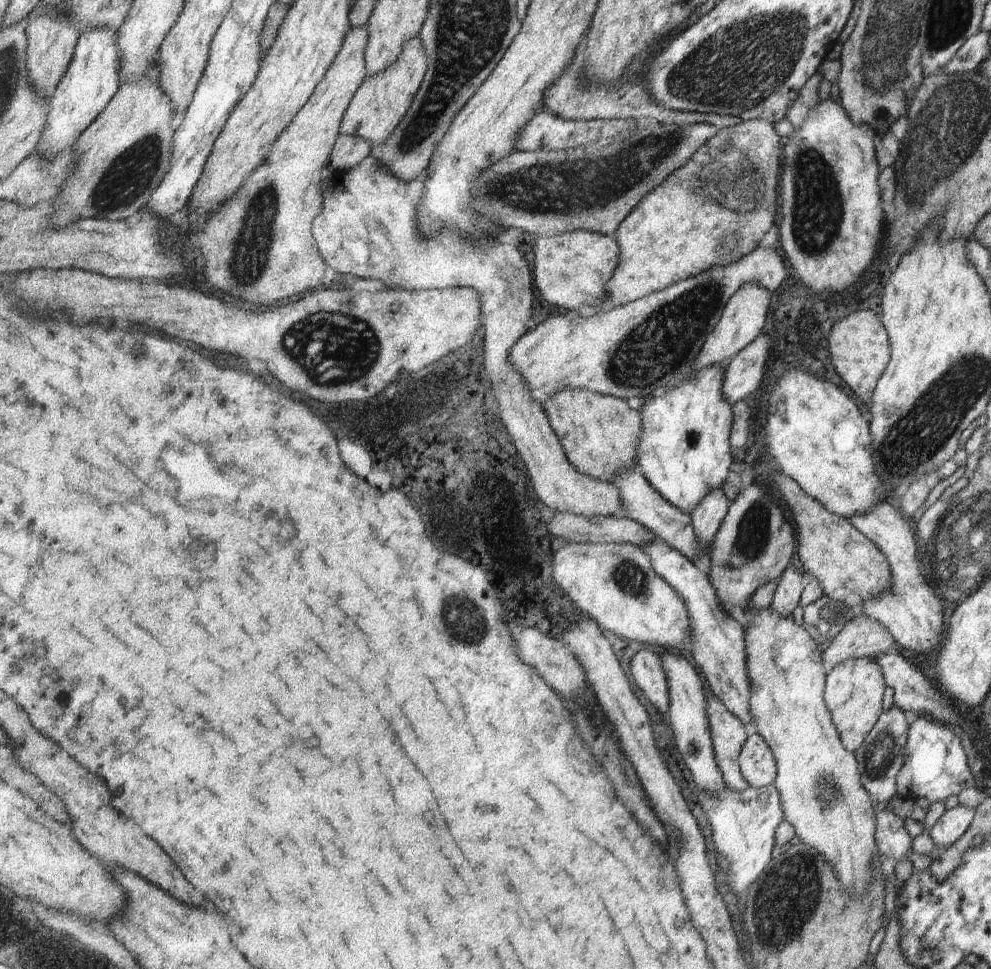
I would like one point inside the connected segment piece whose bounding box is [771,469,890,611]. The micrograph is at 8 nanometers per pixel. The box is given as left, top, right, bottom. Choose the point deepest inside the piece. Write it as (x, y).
(849, 568)

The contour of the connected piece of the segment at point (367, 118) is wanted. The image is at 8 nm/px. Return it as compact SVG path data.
M421 36L407 40L403 46L403 54L397 62L375 76L368 76L355 93L342 122L342 133L371 140L373 151L377 153L410 111L415 95L426 78L428 59L426 45L423 44Z

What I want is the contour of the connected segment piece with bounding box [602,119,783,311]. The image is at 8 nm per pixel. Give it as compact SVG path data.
M749 119L729 128L718 129L717 134L711 136L705 144L702 144L699 150L695 152L695 156L683 168L679 168L677 172L670 174L669 178L661 186L658 186L653 192L647 194L639 202L638 206L634 208L634 211L619 224L618 231L615 234L614 239L618 240L619 248L622 248L622 255L619 256L619 266L615 270L613 278L607 284L607 295L605 296L605 300L603 300L604 305L602 309L609 311L615 307L635 302L645 296L665 290L665 288L669 288L681 280L687 280L689 276L697 276L699 272L705 272L711 267L725 266L725 264L737 262L737 260L749 254L749 252L753 252L759 240L769 230L775 214L773 196L777 196L775 186L778 185L781 168L782 142L783 140L775 135L773 124L763 119Z

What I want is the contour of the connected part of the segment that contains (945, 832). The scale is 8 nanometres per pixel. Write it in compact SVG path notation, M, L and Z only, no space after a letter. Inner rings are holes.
M959 804L944 810L928 830L934 846L946 847L953 844L967 830L973 815L974 809Z

